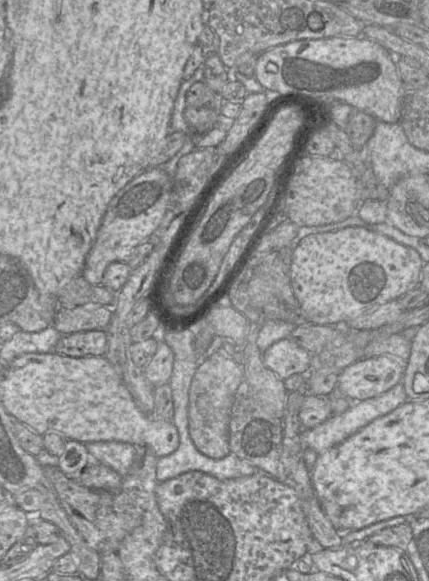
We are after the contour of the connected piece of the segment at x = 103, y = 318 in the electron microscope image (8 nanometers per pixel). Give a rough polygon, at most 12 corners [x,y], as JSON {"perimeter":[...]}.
{"perimeter":[[103,305],[58,306],[53,326],[62,334],[106,330]]}

